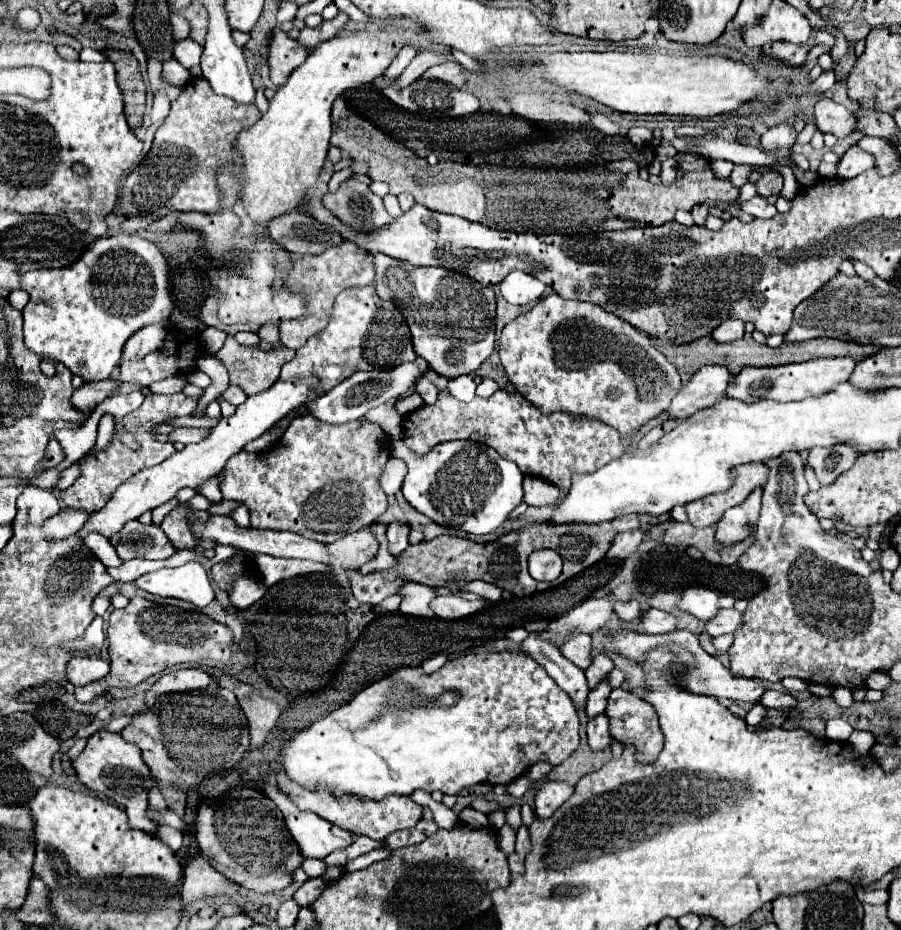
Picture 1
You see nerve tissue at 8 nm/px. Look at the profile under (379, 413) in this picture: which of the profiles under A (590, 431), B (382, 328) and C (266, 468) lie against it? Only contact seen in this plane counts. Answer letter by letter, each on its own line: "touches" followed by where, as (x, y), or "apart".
A: touches (402, 428)
B: apart
C: touches (379, 426)

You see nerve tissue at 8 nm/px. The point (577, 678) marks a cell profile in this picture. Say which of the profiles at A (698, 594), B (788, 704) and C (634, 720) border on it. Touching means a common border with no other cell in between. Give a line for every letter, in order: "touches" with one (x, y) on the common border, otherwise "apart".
A: apart
B: apart
C: apart

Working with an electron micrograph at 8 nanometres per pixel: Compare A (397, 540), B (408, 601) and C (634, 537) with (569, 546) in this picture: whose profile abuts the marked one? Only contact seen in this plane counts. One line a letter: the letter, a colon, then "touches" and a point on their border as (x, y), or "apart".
A: touches (403, 551)
B: touches (421, 583)
C: touches (618, 534)

